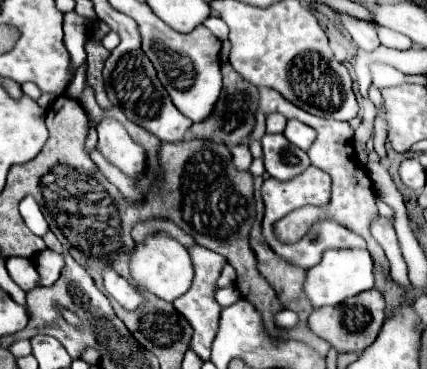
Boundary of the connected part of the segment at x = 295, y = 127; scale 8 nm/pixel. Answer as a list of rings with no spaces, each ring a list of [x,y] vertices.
[[[288,120],[286,130],[284,130],[284,136],[286,136],[294,146],[298,146],[298,148],[302,148],[302,150],[308,150],[308,148],[312,146],[312,142],[316,140],[316,132],[314,132],[310,126],[302,124],[300,120]]]

